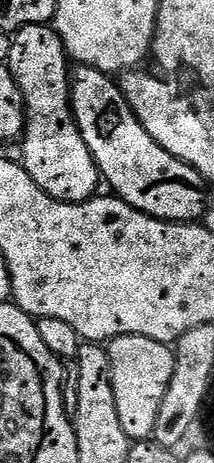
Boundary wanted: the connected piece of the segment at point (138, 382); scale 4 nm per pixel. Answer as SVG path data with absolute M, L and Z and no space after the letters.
M121 336L112 338L105 349L111 365L111 383L113 384L113 400L117 400L117 417L121 419L121 428L125 428L125 436L132 440L147 440L154 435L157 424L157 412L164 406L167 385L173 380L175 367L174 349L166 342L149 340L145 336Z

